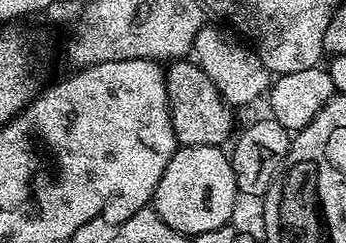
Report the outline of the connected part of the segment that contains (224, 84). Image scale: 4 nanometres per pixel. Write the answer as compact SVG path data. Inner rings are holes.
M203 25L198 30L192 59L208 77L208 81L216 85L224 101L229 103L231 108L239 109L238 107L244 106L245 103L256 102L261 95L263 98L272 82L272 76L253 49L247 46L233 30L222 27Z

